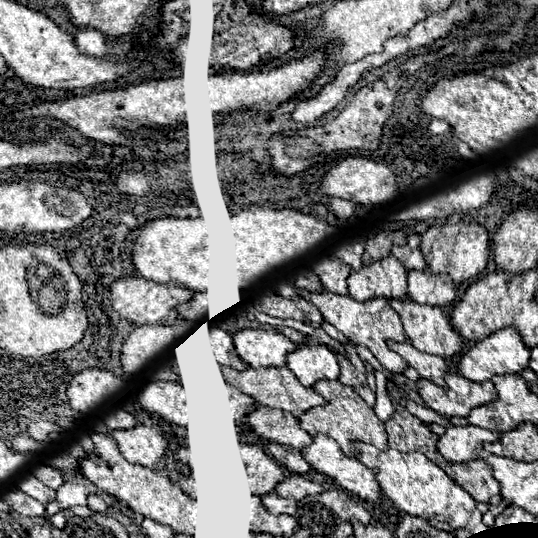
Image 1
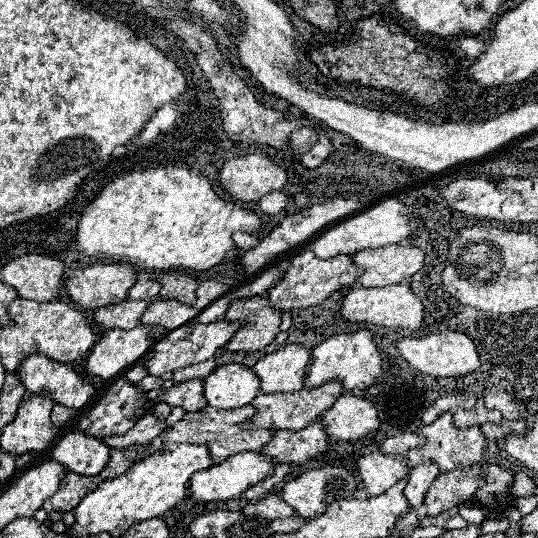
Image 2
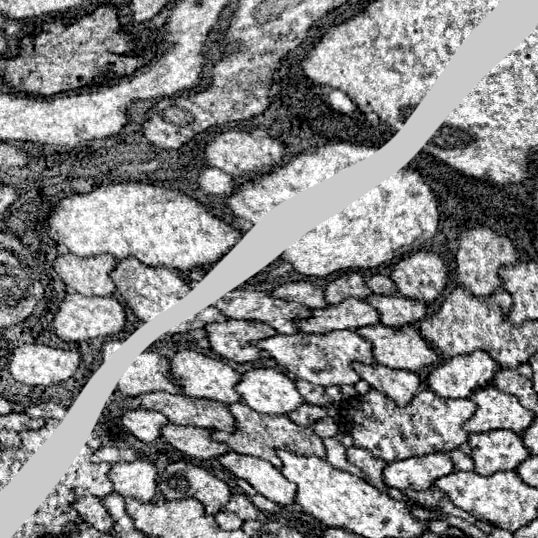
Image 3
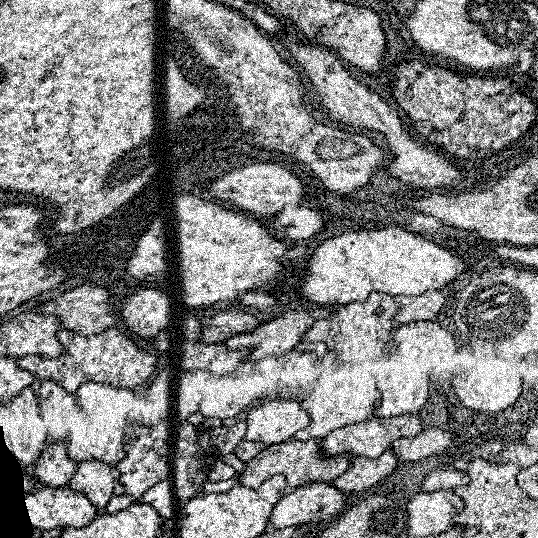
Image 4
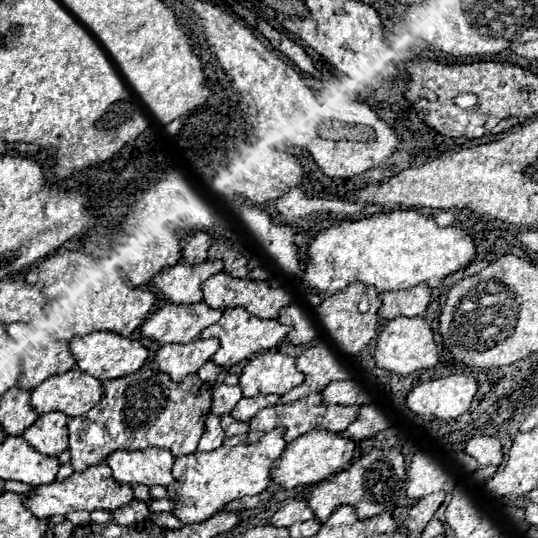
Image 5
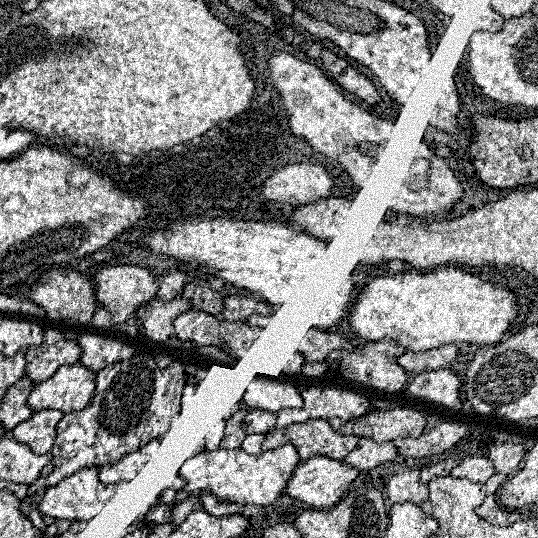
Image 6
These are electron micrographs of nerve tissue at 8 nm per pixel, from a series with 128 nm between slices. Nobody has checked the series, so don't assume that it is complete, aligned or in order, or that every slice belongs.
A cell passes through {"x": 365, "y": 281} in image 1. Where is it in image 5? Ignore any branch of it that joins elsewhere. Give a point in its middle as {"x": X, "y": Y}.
{"x": 222, "y": 292}

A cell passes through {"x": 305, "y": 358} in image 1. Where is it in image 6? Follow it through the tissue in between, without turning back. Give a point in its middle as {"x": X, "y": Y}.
{"x": 270, "y": 392}

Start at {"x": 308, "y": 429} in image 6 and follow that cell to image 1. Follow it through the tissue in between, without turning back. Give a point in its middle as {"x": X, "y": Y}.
{"x": 350, "y": 416}

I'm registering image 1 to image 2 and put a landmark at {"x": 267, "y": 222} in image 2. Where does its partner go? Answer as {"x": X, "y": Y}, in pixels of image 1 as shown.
{"x": 327, "y": 222}

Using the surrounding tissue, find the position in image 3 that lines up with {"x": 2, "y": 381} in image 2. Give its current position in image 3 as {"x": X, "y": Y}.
{"x": 534, "y": 379}

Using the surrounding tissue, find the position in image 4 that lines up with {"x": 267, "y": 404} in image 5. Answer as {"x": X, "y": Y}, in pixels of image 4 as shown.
{"x": 278, "y": 444}

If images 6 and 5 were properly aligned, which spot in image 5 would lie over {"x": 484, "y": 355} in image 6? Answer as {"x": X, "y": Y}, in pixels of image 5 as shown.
{"x": 465, "y": 295}

